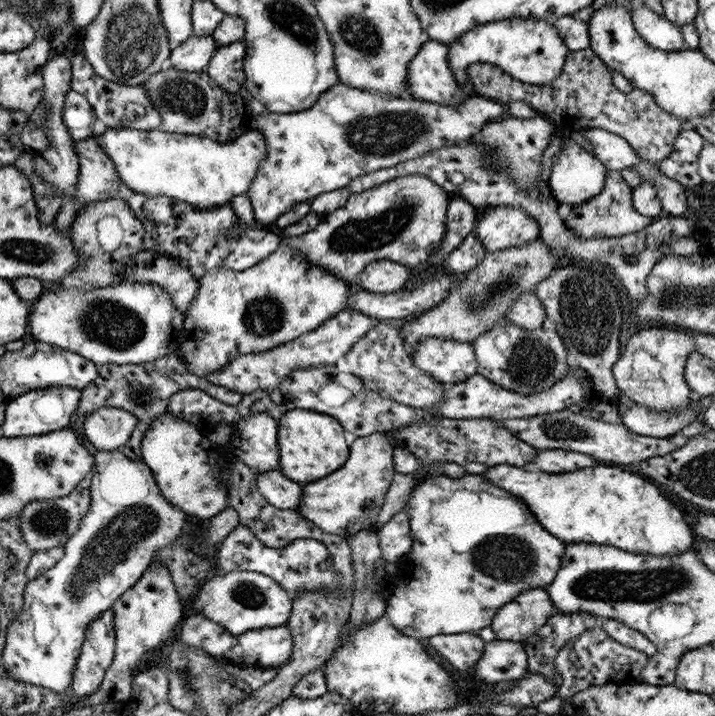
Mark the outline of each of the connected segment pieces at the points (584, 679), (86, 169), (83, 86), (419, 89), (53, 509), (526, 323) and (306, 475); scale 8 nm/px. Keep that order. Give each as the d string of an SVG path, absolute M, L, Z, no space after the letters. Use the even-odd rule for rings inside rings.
M597 624L591 630L572 638L561 650L556 665L563 664L563 692L555 693L555 698L567 699L572 694L588 686L613 683L639 684L642 682L640 672L647 664L648 656L629 646L623 646L609 638L605 631Z
M92 134L90 137L85 137L83 140L73 141L72 147L78 158L76 196L65 200L64 209L55 213L52 222L54 222L56 228L69 227L74 218L74 214L87 203L99 202L101 205L104 205L106 200L117 198L118 188L121 183L114 164L100 147L97 136Z
M73 53L70 63L70 89L84 96L93 109L93 114L106 125L106 128L128 128L142 131L160 129L160 114L153 108L141 85L111 83L97 76L81 54Z
M428 40L421 43L417 49L415 58L411 60L406 68L406 80L408 87L406 91L418 101L427 101L442 105L457 105L462 103L467 97L473 94L464 94L456 85L455 79L447 65L447 45L437 42L436 40Z
M89 478L80 480L78 485L61 498L51 500L36 500L26 504L13 520L20 530L21 540L27 543L31 551L44 551L55 547L62 547L69 537L73 536L79 528L81 519L89 510Z
M529 292L509 305L505 319L521 329L535 331L546 323L545 317L541 302L535 297L534 292Z
M303 409L287 410L276 420L278 468L285 478L300 484L319 480L335 472L348 457L342 426L332 416Z

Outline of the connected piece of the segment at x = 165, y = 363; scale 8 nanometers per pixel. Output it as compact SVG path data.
M172 352L141 364L100 364L96 365L97 376L86 384L80 392L80 401L77 408L72 412L81 416L101 407L113 407L132 414L137 420L149 421L157 418L162 412L166 412L167 400L181 390L197 388L207 396L230 406L239 403L239 394L226 390L219 385L195 376L186 371L184 363Z

